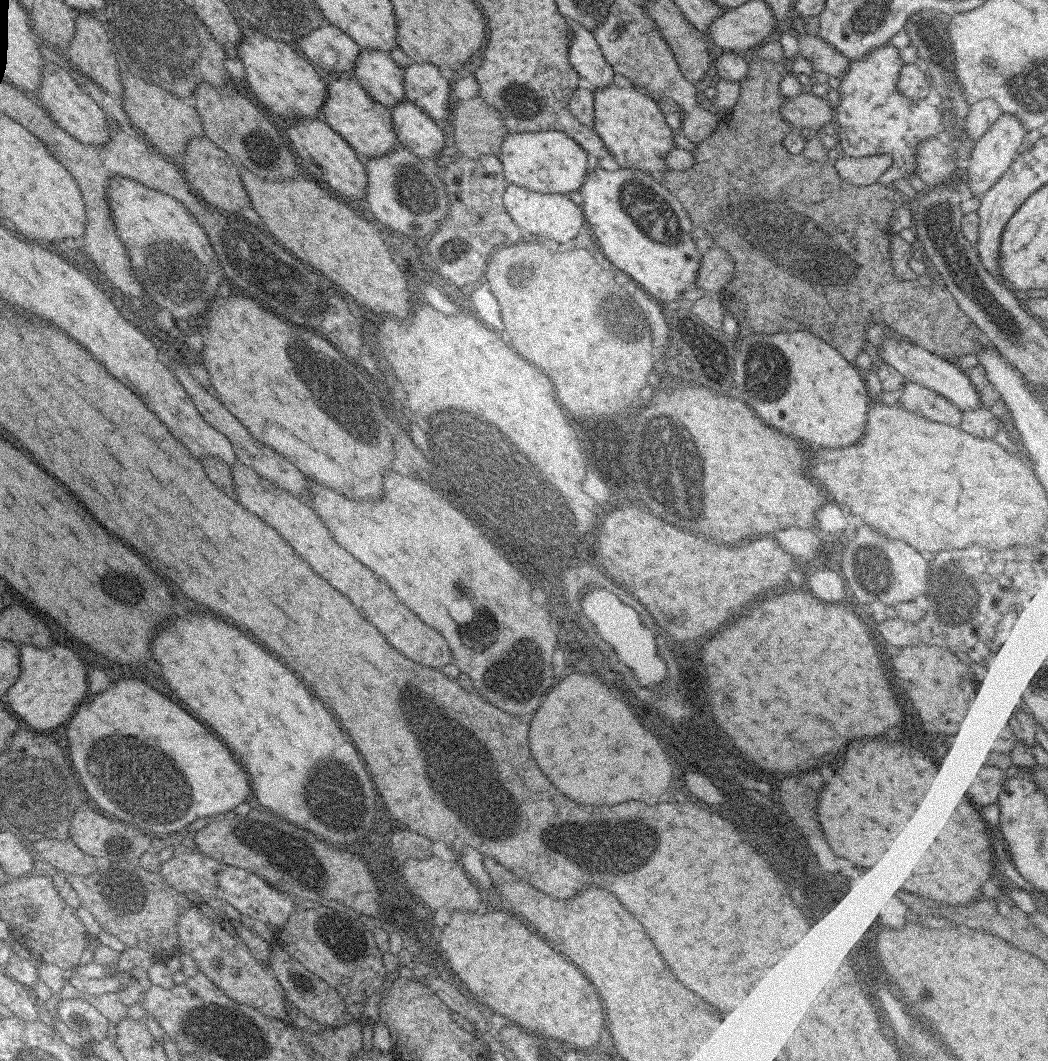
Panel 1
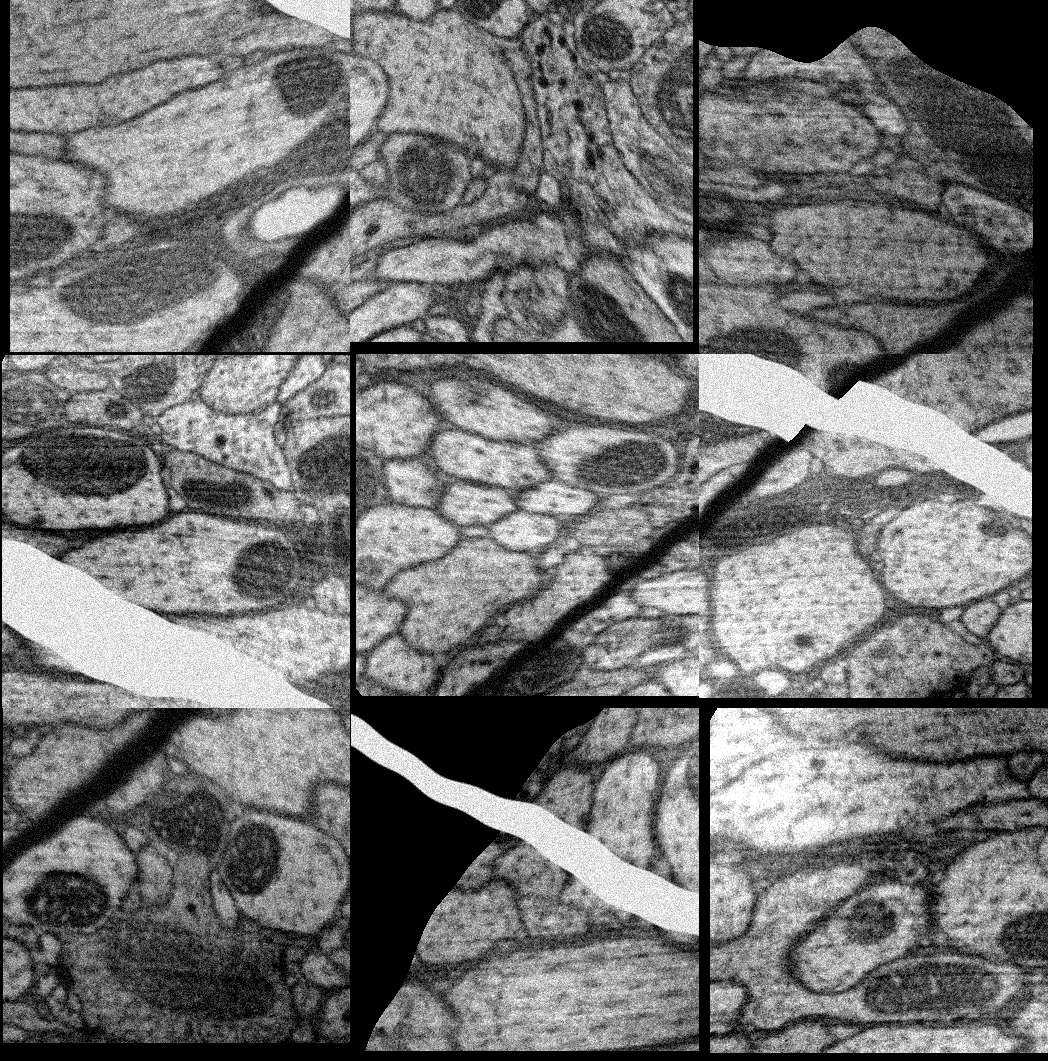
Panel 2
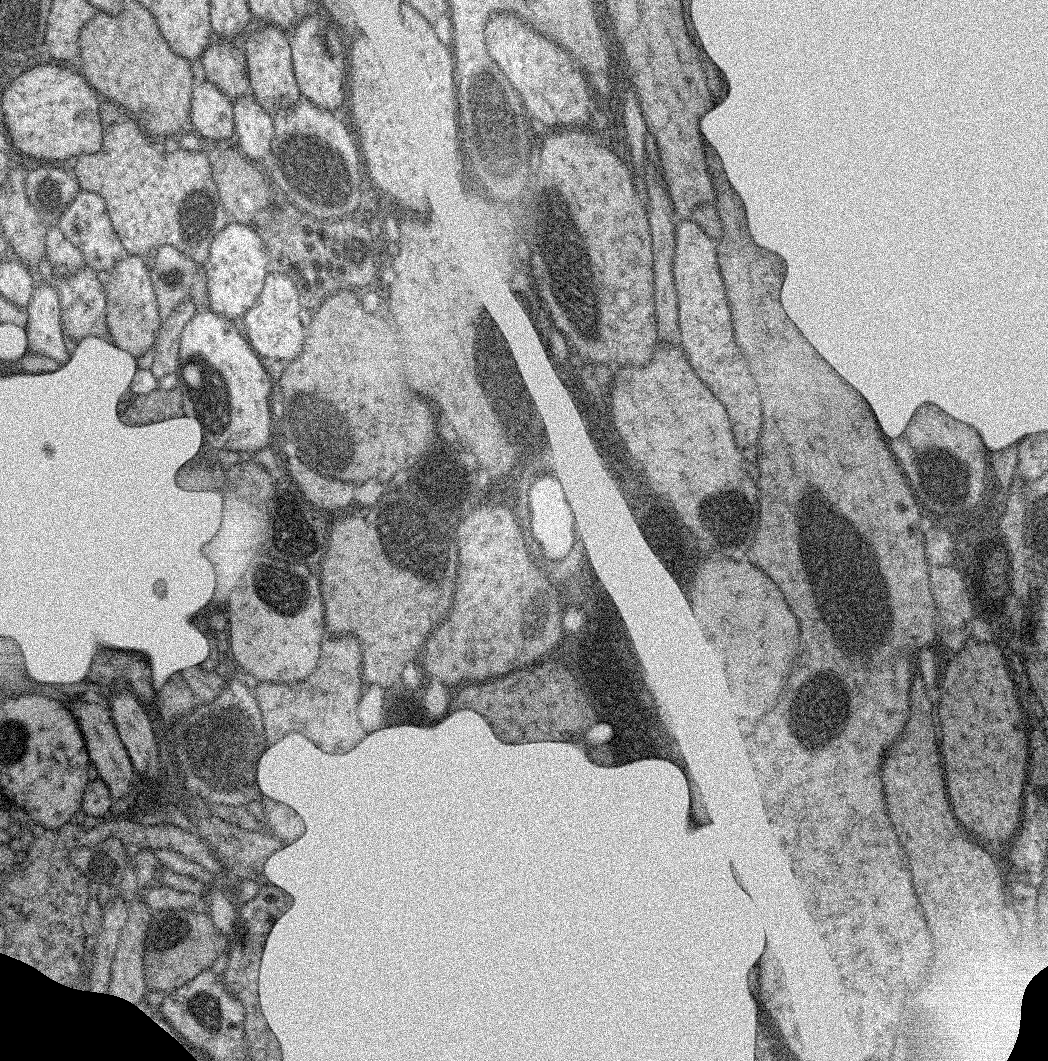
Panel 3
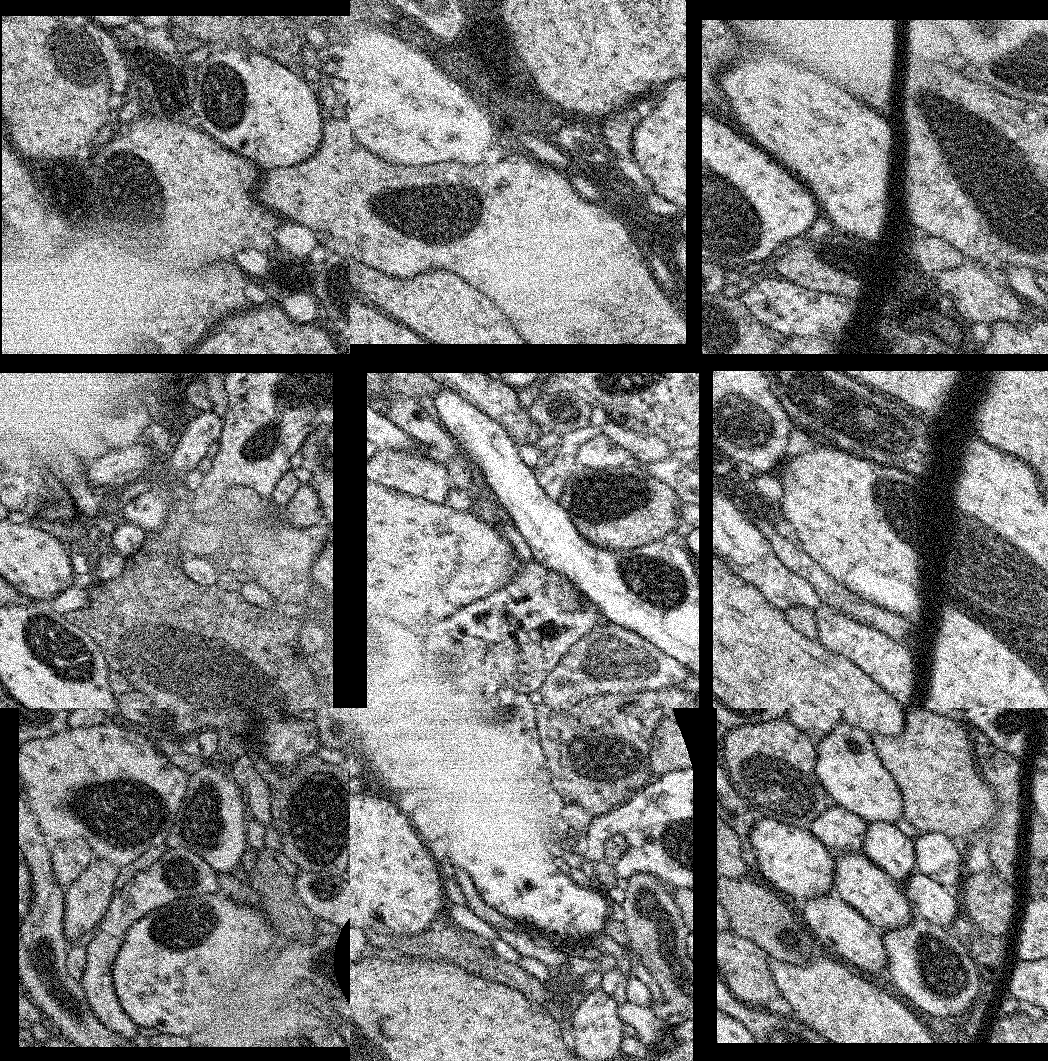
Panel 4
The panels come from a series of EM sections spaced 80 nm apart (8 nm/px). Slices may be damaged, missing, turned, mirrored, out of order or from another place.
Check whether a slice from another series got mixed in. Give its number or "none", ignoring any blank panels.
none

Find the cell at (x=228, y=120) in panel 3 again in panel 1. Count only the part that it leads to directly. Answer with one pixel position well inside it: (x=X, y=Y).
(x=427, y=88)

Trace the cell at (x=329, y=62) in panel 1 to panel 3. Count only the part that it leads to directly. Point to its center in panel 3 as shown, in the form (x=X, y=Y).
(x=230, y=15)

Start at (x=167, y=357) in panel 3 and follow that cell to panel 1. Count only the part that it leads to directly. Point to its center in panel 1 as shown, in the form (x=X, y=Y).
(x=525, y=73)

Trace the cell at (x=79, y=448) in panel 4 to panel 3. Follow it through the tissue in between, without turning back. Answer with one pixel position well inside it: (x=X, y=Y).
(x=11, y=280)

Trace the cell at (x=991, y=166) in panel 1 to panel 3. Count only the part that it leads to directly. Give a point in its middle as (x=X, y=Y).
(x=102, y=667)

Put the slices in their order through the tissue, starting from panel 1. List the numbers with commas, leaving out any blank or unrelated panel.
1, 4, 2, 3

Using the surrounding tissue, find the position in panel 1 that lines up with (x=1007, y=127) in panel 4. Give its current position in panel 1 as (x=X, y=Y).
(x=488, y=736)

